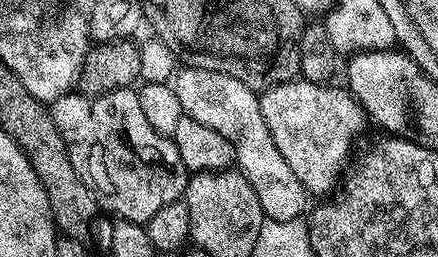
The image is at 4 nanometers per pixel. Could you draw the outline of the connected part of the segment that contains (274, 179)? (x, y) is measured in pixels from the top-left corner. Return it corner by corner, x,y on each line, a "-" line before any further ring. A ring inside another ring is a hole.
193,67
179,68
172,86
185,116
212,127
212,131
220,131
220,135
232,143
237,168
246,176
248,183
252,183
256,199
260,199
263,218
297,221
307,212
307,191
300,179
296,179
292,167
288,167
284,155
280,155
276,143
272,143
272,131
268,131
268,123
264,123
260,97
255,90
240,83
240,79
232,79
232,75

